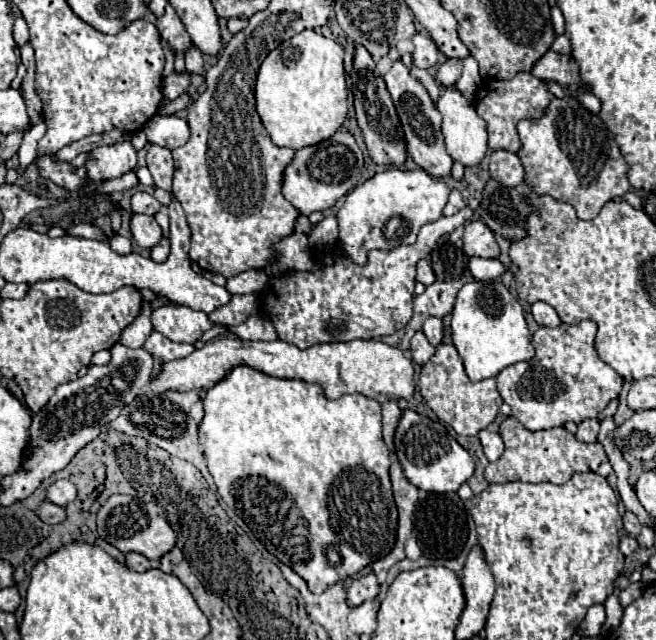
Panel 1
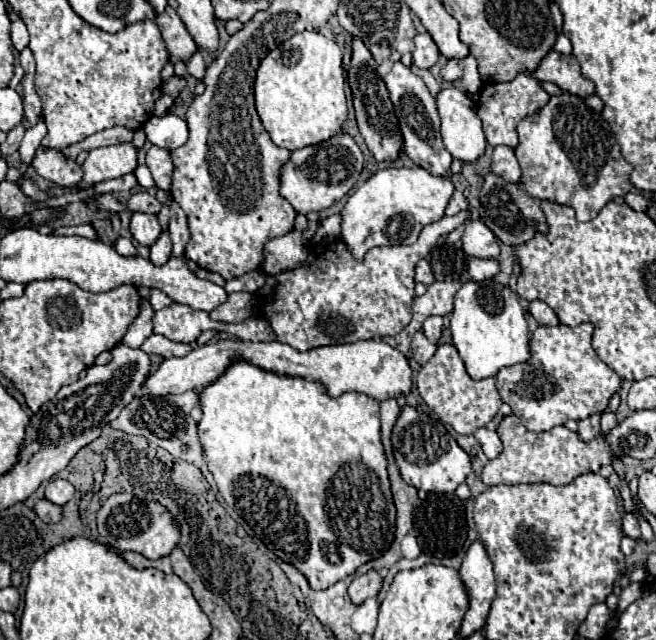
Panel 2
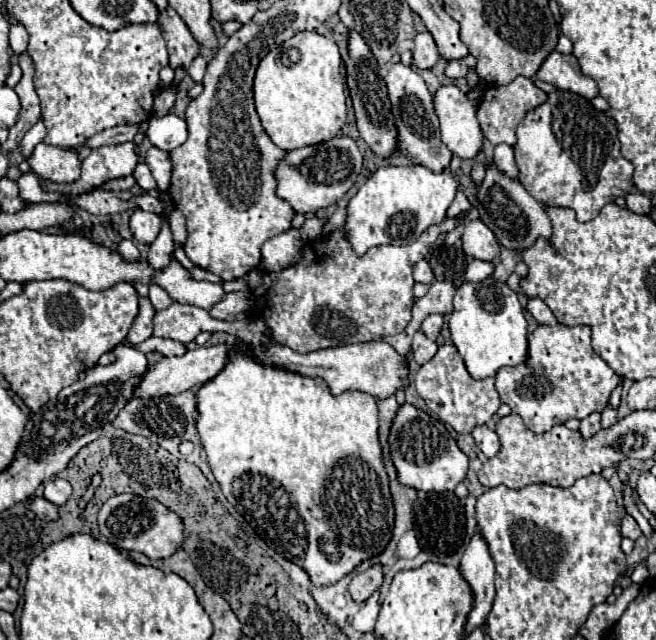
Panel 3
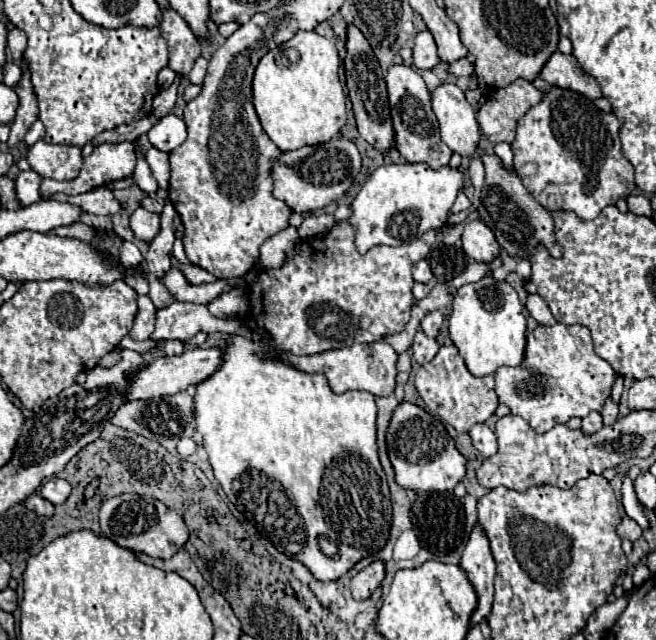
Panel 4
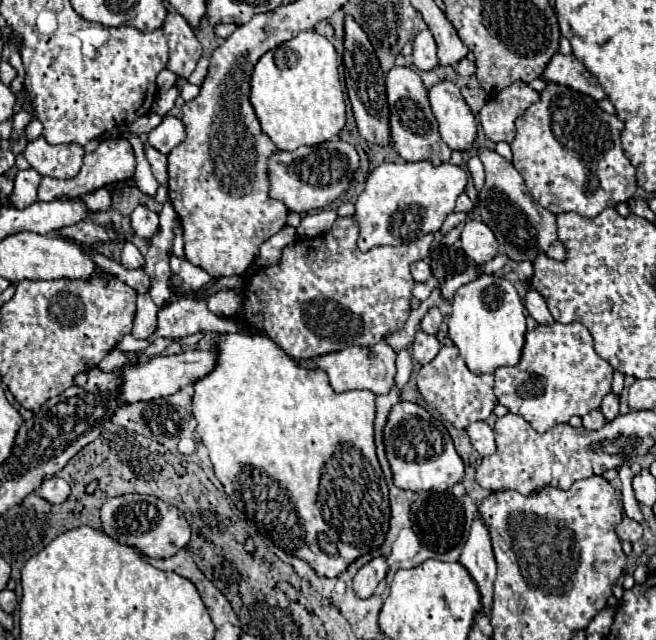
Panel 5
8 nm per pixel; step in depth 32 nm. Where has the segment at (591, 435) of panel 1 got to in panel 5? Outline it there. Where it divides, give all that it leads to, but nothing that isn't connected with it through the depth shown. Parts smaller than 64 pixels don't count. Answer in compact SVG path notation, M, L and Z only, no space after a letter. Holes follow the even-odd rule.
M592 410L590 414L586 414L586 416L582 418L582 426L584 426L586 430L600 430L600 428L604 426L604 416L602 416L602 412L600 412L600 410Z

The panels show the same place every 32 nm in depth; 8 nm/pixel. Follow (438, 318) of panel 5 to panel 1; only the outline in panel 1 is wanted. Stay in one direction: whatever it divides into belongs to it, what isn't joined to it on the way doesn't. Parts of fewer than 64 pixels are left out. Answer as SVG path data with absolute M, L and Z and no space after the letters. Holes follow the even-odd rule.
M428 318L424 322L422 332L426 334L426 338L430 340L432 346L438 346L442 342L442 320L440 318Z

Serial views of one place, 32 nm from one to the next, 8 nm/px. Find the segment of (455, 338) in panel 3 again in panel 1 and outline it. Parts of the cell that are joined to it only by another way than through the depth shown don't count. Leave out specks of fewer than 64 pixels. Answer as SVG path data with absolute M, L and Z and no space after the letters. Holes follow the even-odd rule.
M498 280L462 286L452 310L452 340L472 382L494 378L502 368L534 356L522 306Z

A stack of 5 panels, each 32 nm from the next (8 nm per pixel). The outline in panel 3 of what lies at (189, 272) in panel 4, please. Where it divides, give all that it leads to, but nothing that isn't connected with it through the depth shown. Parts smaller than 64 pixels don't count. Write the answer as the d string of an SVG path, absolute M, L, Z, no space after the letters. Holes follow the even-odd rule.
M192 268L190 270L190 274L192 274L192 278L196 278L196 280L208 280L208 282L216 282L216 284L222 284L222 278L218 278L216 274L212 274L212 272L208 272L208 270L204 270L204 268Z

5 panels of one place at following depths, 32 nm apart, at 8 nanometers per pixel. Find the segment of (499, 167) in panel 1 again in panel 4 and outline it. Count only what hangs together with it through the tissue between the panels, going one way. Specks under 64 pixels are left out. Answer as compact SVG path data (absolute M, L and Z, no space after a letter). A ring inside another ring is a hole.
M506 142L496 144L494 154L500 158L500 162L502 162L502 166L504 166L506 170L514 170L514 166L512 166L512 148L510 148L510 144L506 144Z

